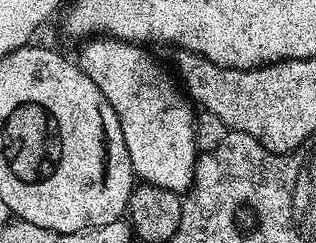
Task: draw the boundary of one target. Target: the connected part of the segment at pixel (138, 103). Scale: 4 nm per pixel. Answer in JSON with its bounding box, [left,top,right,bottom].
[79,34,199,194]

